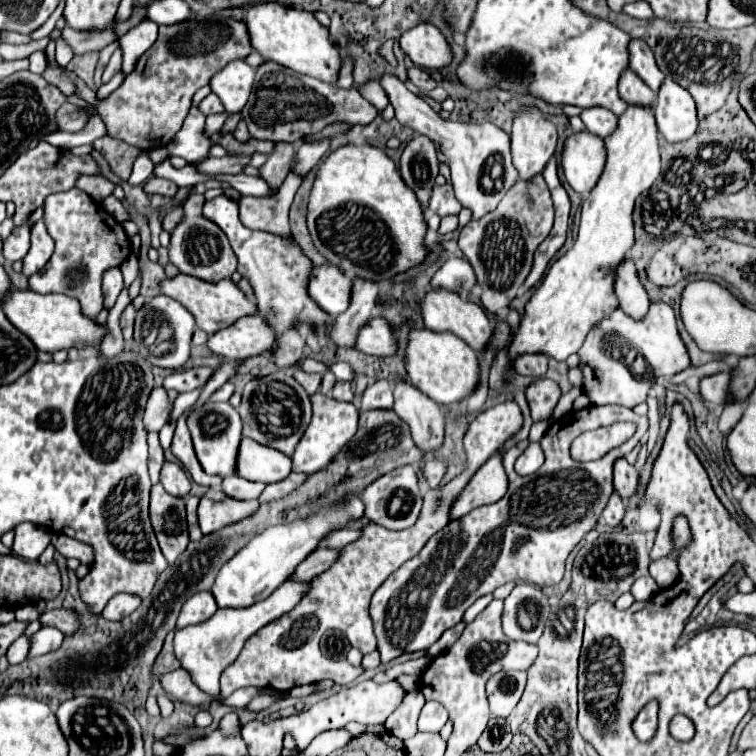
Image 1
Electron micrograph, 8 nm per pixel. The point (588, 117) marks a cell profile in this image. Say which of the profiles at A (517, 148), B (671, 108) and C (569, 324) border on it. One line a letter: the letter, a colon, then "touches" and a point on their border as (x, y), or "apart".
A: apart
B: apart
C: touches (614, 129)

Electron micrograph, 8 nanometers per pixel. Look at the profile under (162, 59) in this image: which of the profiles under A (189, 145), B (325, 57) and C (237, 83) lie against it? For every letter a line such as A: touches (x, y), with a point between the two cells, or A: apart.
A: touches (180, 127)
B: touches (248, 35)
C: touches (224, 67)

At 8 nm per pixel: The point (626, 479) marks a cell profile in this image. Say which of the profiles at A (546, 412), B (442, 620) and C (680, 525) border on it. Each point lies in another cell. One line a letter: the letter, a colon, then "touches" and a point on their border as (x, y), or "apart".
A: apart
B: touches (613, 472)
C: apart

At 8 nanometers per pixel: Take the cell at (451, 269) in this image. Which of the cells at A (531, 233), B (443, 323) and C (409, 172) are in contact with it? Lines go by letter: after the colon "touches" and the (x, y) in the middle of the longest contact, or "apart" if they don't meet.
A: touches (472, 270)
B: touches (451, 290)
C: apart

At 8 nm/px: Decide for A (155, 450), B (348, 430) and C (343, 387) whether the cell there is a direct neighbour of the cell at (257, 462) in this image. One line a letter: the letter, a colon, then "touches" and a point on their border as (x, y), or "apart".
A: apart
B: touches (291, 465)
C: apart

